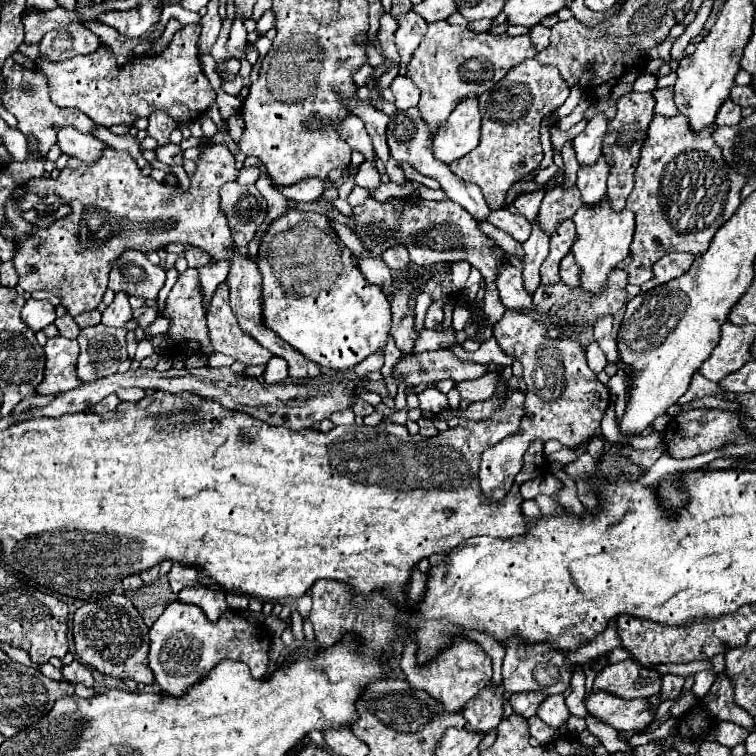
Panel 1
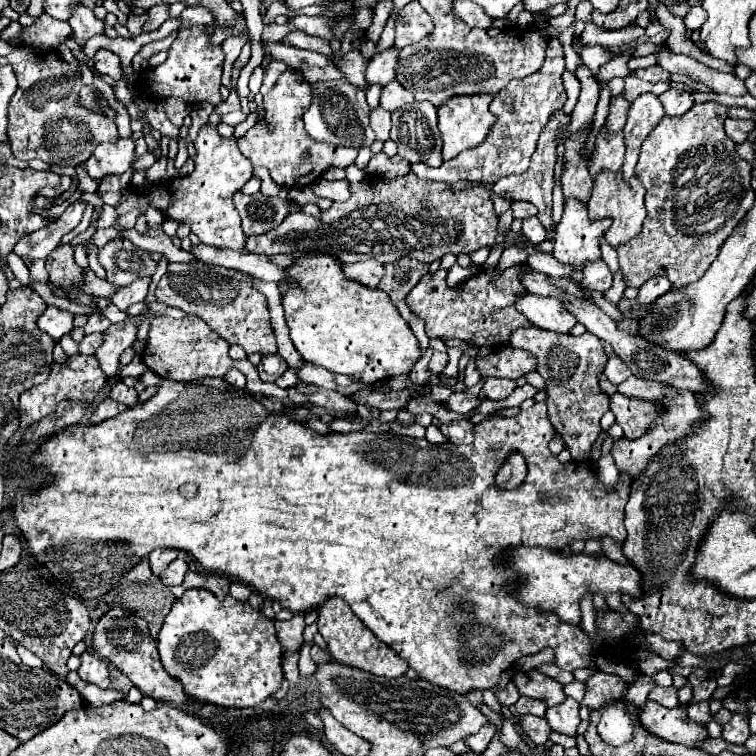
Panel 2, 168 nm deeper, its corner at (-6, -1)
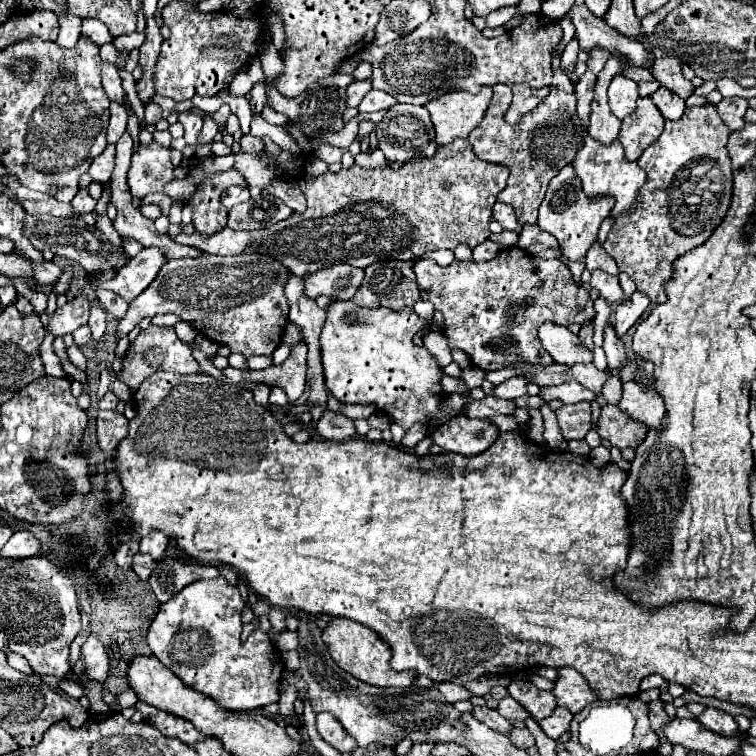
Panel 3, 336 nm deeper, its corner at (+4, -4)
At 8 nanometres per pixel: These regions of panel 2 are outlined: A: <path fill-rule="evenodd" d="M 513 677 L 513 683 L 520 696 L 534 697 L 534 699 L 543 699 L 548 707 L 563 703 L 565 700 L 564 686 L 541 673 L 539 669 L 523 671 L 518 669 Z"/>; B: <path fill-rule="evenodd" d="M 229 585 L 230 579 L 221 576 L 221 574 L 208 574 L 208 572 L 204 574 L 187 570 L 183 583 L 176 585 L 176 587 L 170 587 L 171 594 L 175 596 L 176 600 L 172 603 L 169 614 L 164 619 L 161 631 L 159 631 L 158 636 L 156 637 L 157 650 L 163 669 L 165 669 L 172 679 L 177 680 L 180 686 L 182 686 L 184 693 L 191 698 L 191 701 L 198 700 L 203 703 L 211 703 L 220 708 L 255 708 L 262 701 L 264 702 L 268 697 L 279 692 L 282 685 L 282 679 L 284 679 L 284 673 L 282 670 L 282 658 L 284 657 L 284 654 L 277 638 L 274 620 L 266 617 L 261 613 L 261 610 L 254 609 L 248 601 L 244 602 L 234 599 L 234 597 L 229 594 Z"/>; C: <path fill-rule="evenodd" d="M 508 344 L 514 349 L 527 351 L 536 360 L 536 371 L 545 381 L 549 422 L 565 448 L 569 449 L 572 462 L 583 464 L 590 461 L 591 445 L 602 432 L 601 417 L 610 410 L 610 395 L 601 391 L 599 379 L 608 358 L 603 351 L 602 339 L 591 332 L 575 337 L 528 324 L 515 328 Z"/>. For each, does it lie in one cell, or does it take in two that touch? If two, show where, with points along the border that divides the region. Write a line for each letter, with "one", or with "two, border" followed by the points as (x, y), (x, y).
A: one
B: two, border (229, 595), (220, 600), (206, 588), (191, 588), (176, 599)
C: one

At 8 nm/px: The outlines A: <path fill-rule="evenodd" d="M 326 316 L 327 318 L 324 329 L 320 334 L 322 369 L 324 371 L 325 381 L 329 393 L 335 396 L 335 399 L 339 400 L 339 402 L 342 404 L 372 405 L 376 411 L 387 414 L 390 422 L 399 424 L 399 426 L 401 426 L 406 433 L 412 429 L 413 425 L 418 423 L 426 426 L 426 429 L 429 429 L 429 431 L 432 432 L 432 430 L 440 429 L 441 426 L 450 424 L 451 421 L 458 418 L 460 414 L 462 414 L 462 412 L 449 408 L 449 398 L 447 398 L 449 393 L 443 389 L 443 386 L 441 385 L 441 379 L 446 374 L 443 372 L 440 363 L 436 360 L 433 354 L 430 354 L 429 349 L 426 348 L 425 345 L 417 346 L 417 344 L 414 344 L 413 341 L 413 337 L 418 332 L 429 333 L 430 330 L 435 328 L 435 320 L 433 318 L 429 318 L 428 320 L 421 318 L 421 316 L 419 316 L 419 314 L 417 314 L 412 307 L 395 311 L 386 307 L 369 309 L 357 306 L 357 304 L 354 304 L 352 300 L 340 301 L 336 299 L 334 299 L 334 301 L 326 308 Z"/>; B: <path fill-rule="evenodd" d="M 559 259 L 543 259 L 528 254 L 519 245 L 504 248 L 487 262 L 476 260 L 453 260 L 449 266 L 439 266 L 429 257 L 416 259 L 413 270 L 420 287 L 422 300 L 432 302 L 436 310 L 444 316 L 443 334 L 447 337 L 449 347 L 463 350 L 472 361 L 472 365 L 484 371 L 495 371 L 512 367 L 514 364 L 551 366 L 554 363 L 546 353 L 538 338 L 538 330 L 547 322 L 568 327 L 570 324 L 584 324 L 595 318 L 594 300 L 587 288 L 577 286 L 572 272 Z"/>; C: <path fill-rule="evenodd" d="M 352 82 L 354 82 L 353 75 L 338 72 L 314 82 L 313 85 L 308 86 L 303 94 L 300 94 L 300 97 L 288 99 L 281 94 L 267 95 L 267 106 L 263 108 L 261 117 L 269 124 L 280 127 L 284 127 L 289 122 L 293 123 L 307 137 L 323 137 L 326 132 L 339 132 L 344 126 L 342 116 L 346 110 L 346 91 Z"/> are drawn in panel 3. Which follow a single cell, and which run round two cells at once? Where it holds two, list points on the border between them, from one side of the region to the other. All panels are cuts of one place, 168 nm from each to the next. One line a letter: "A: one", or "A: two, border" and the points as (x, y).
A: one
B: one
C: two, border (268, 100), (267, 103), (271, 107), (282, 113), (290, 121)

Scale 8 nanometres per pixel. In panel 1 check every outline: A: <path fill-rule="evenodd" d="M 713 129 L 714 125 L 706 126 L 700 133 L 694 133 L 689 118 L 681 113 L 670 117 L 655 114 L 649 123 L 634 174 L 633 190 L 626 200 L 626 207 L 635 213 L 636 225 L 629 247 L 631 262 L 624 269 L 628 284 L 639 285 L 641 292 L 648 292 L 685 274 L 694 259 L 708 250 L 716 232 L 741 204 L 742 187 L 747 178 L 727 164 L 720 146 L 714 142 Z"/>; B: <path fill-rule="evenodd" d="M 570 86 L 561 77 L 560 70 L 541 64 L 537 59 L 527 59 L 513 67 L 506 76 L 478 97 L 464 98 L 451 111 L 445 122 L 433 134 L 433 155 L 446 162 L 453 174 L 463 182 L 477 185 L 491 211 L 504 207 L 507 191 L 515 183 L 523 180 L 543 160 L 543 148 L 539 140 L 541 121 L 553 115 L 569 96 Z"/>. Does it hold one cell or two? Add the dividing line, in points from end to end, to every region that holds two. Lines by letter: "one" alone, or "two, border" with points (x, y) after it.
A: two, border (694, 258), (690, 253), (669, 251), (652, 266), (652, 276), (639, 286)
B: two, border (478, 97), (481, 114), (479, 141), (475, 147), (448, 165)

